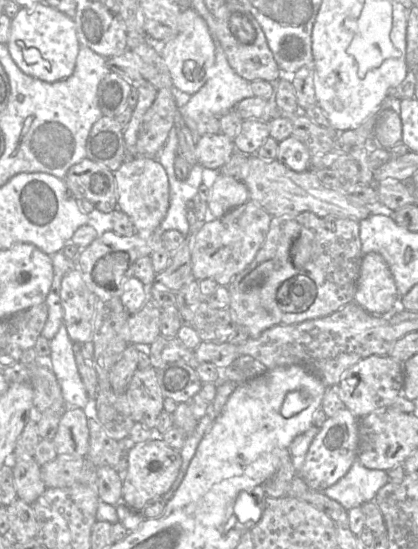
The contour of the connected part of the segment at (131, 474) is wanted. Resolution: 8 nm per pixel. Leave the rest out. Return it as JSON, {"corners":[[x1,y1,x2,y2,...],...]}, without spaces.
{"corners":[[160,436,136,443,127,453,127,470,122,486,122,502,142,511,154,498,169,491,176,480,182,464,180,450,168,446]]}

